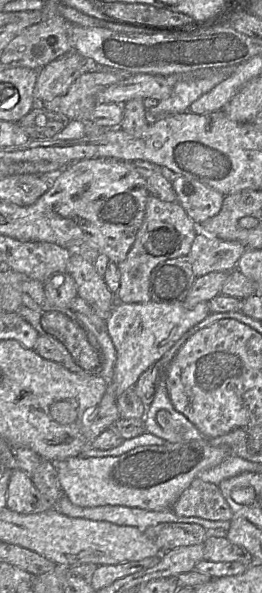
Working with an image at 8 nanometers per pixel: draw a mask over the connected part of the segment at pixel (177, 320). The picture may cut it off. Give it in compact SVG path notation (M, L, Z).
M152 300L145 303L115 303L107 314L105 325L117 353L114 373L110 380L116 400L123 392L134 387L140 375L156 364L185 332L205 319L210 313L208 302L198 303L192 308L185 307L182 302L157 303Z

